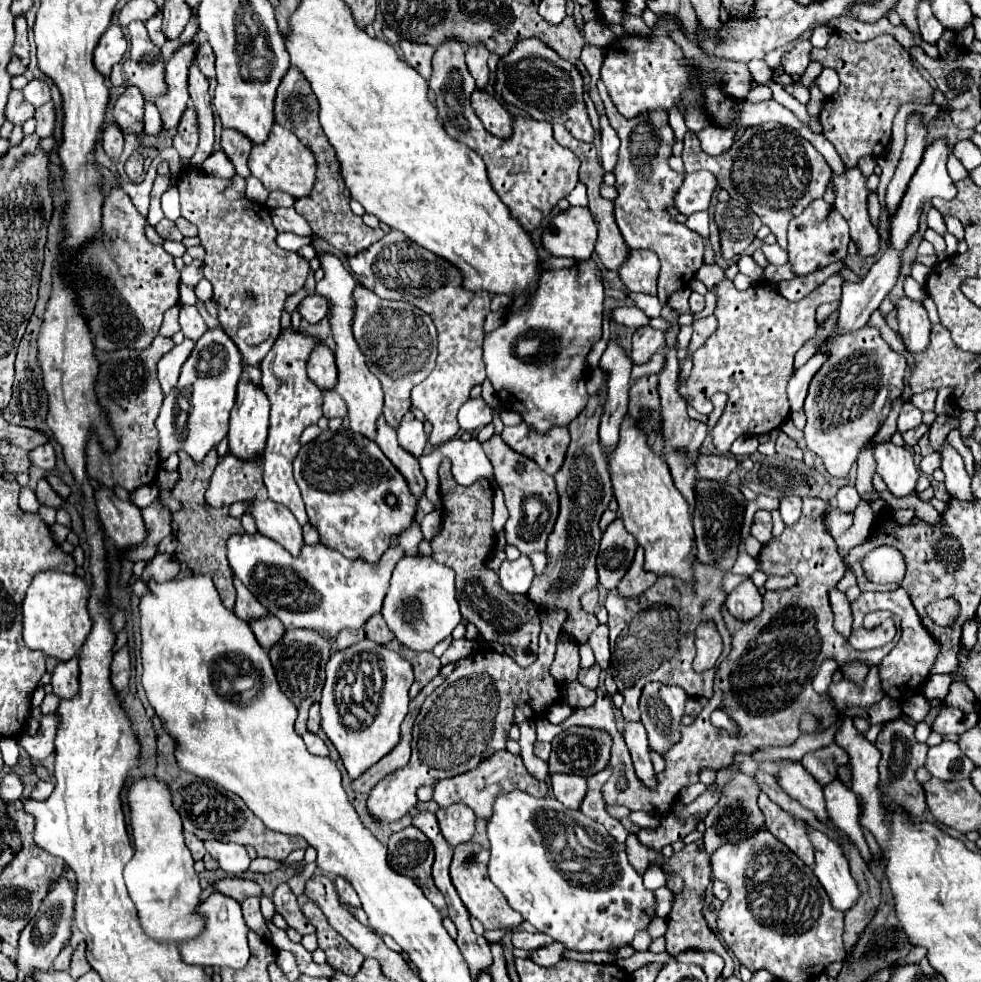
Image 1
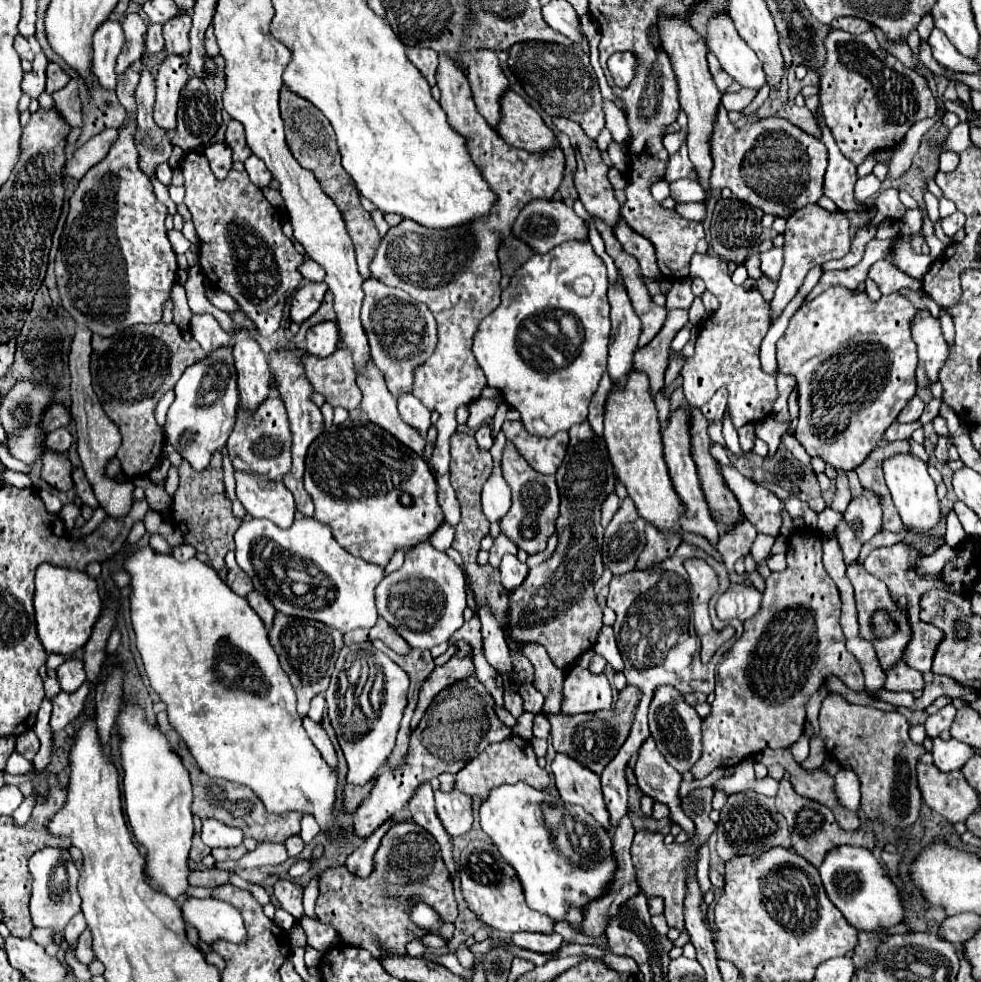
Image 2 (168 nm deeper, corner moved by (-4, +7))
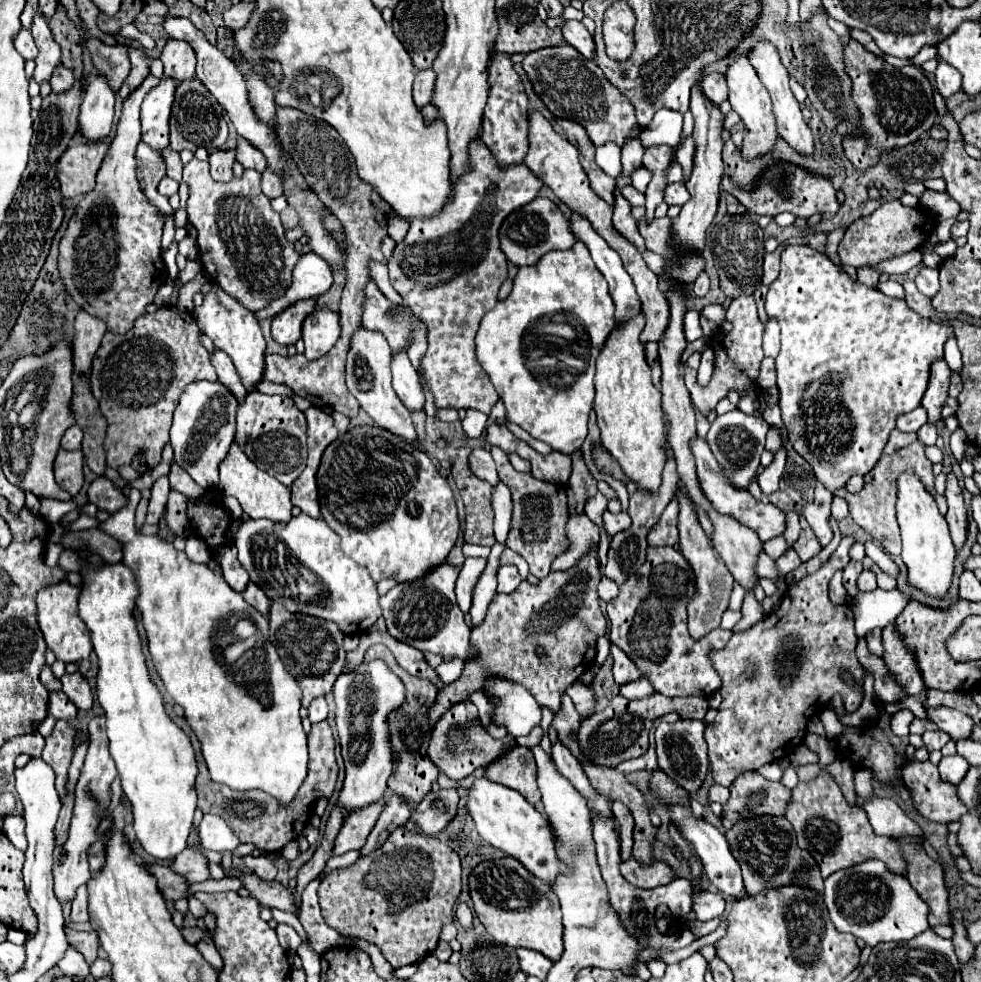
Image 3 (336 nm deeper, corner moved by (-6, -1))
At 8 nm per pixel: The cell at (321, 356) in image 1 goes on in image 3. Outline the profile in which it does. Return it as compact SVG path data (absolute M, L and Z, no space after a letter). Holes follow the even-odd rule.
M325 309L313 311L303 323L303 341L305 341L305 357L321 359L339 339L339 315Z

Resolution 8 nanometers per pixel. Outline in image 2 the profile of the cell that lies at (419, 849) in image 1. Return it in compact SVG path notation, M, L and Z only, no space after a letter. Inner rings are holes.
M413 821L395 823L385 833L379 849L375 851L373 871L367 879L349 873L345 865L329 867L321 873L319 889L321 893L315 907L319 921L335 927L337 935L345 943L367 949L375 959L381 959L383 955L407 955L405 945L427 935L425 929L417 929L417 925L409 921L405 905L401 905L401 901L393 901L393 897L425 901L437 911L441 921L453 923L457 919L453 883L449 869L445 869L439 845L433 841L433 835L425 833L425 829ZM385 893L389 893L389 897L385 897Z

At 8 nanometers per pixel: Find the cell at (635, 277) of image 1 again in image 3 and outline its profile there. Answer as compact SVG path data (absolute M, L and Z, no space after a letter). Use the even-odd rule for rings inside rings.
M617 189L615 195L615 211L613 211L613 227L627 239L631 241L639 253L645 253L645 245L643 245L643 237L637 229L637 221L631 217L631 205L629 201L625 201Z

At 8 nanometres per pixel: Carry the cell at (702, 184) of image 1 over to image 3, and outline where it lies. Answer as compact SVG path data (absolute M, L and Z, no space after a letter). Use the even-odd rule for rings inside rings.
M675 183L675 185L667 185L667 189L665 189L665 203L669 203L669 205L685 205L687 201L691 199L691 195L689 195L689 191L687 191L687 187L683 185L683 183Z

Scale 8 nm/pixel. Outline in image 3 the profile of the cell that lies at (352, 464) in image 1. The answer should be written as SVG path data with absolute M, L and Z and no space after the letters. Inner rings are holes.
M377 425L353 427L325 449L317 471L317 487L321 517L341 537L343 553L367 567L375 581L387 577L395 581L415 581L423 577L427 569L441 565L457 543L459 519L449 483L423 451Z

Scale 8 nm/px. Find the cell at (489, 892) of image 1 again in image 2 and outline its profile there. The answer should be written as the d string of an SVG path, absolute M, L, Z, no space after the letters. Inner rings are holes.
M471 841L461 851L461 891L467 907L491 929L503 933L553 933L557 921L553 917L545 917L525 905L525 895L521 889L521 881L517 881L517 873L513 873L511 865L497 853L497 847L489 841Z

